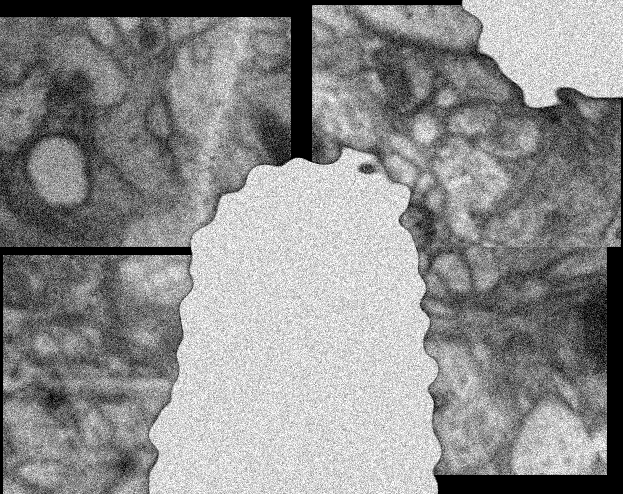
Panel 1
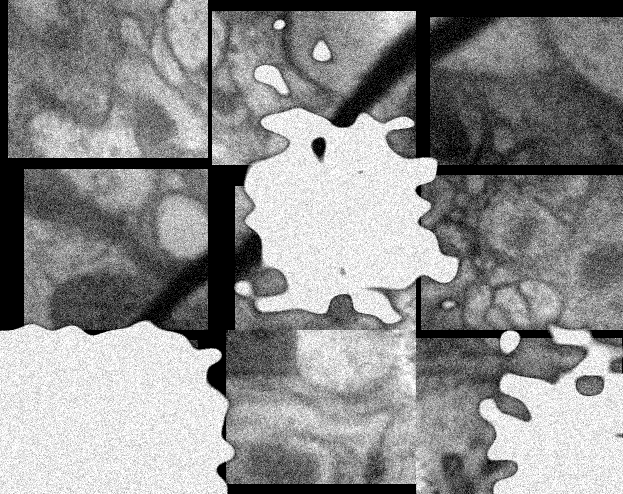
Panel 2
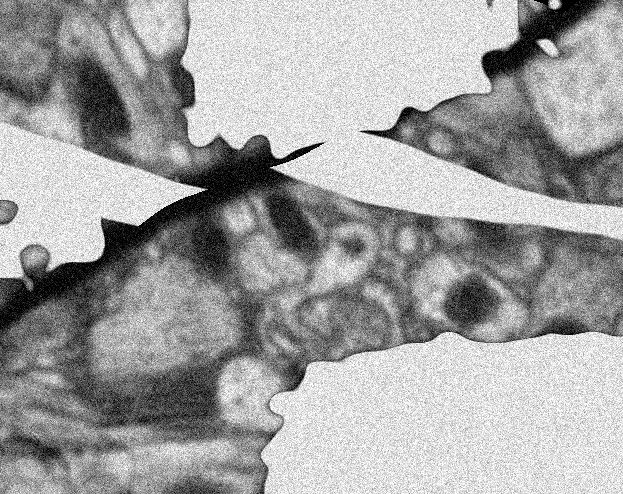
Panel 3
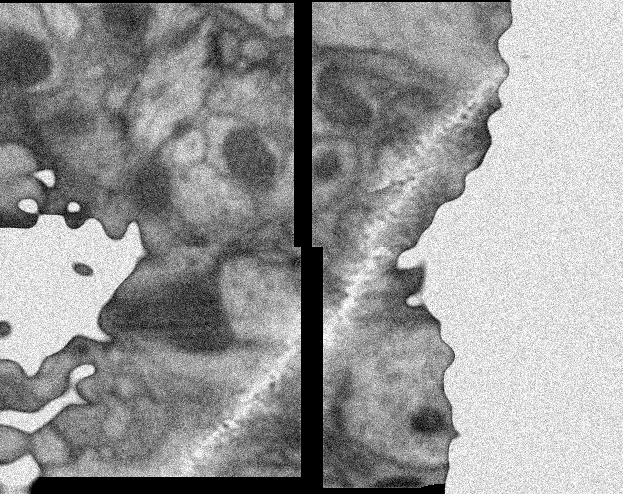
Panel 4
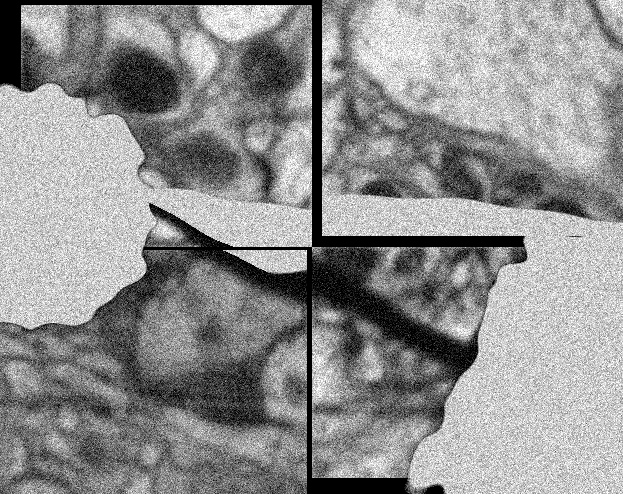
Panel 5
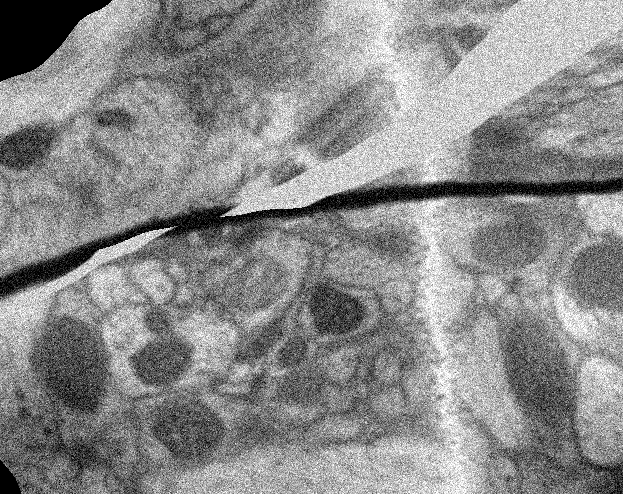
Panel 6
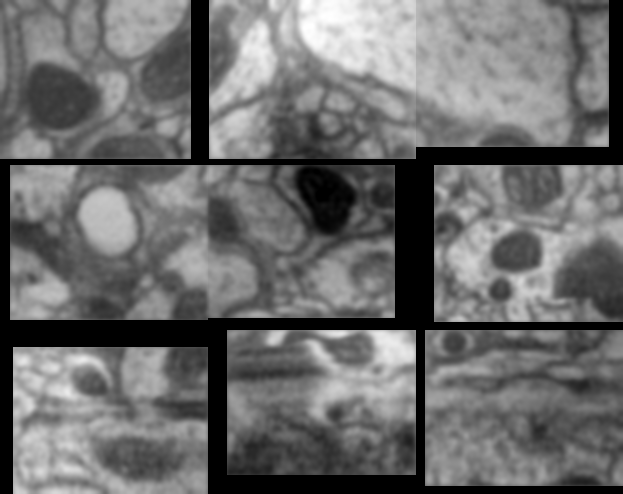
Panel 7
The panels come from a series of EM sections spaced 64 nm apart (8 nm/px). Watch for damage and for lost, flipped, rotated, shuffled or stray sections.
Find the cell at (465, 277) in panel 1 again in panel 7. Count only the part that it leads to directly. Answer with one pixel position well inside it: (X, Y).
(518, 312)

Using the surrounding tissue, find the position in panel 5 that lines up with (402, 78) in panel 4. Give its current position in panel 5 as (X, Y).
(519, 165)

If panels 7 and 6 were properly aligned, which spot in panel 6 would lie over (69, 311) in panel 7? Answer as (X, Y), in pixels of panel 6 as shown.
(534, 129)

